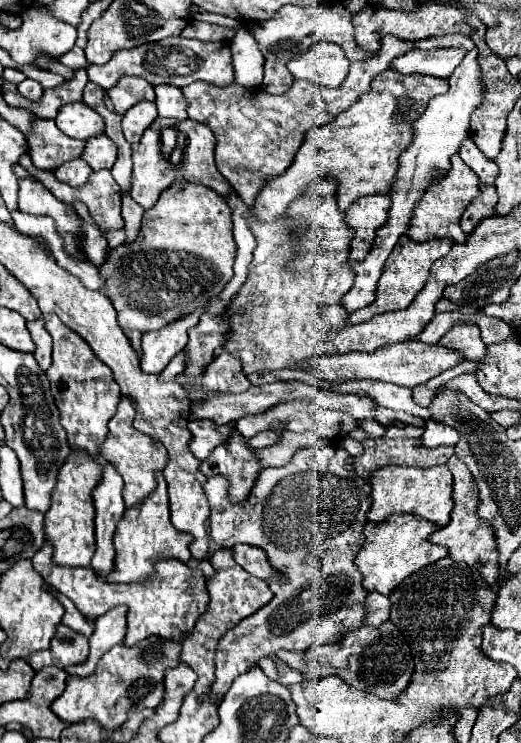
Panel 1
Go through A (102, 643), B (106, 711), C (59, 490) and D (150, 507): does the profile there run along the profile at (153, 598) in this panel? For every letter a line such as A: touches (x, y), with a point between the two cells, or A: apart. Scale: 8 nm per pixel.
A: touches (125, 617)
B: touches (129, 646)
C: touches (60, 565)
D: touches (137, 582)

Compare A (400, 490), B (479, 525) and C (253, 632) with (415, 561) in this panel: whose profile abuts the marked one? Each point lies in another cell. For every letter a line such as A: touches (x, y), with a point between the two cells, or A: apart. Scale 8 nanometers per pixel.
A: touches (404, 513)
B: touches (438, 544)
C: touches (355, 556)

